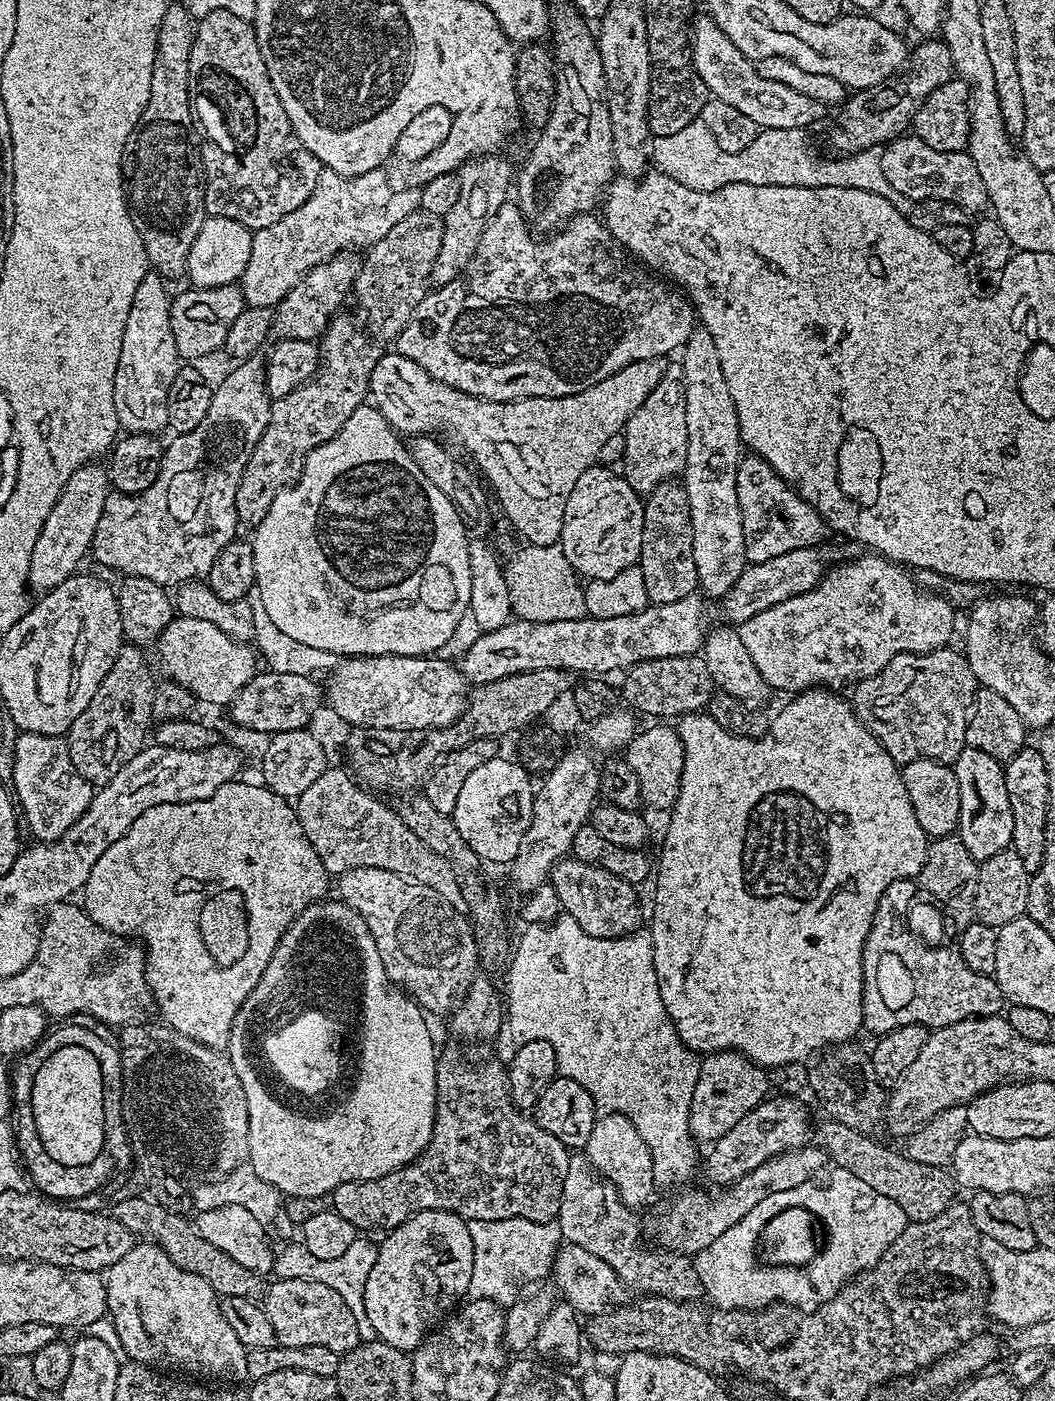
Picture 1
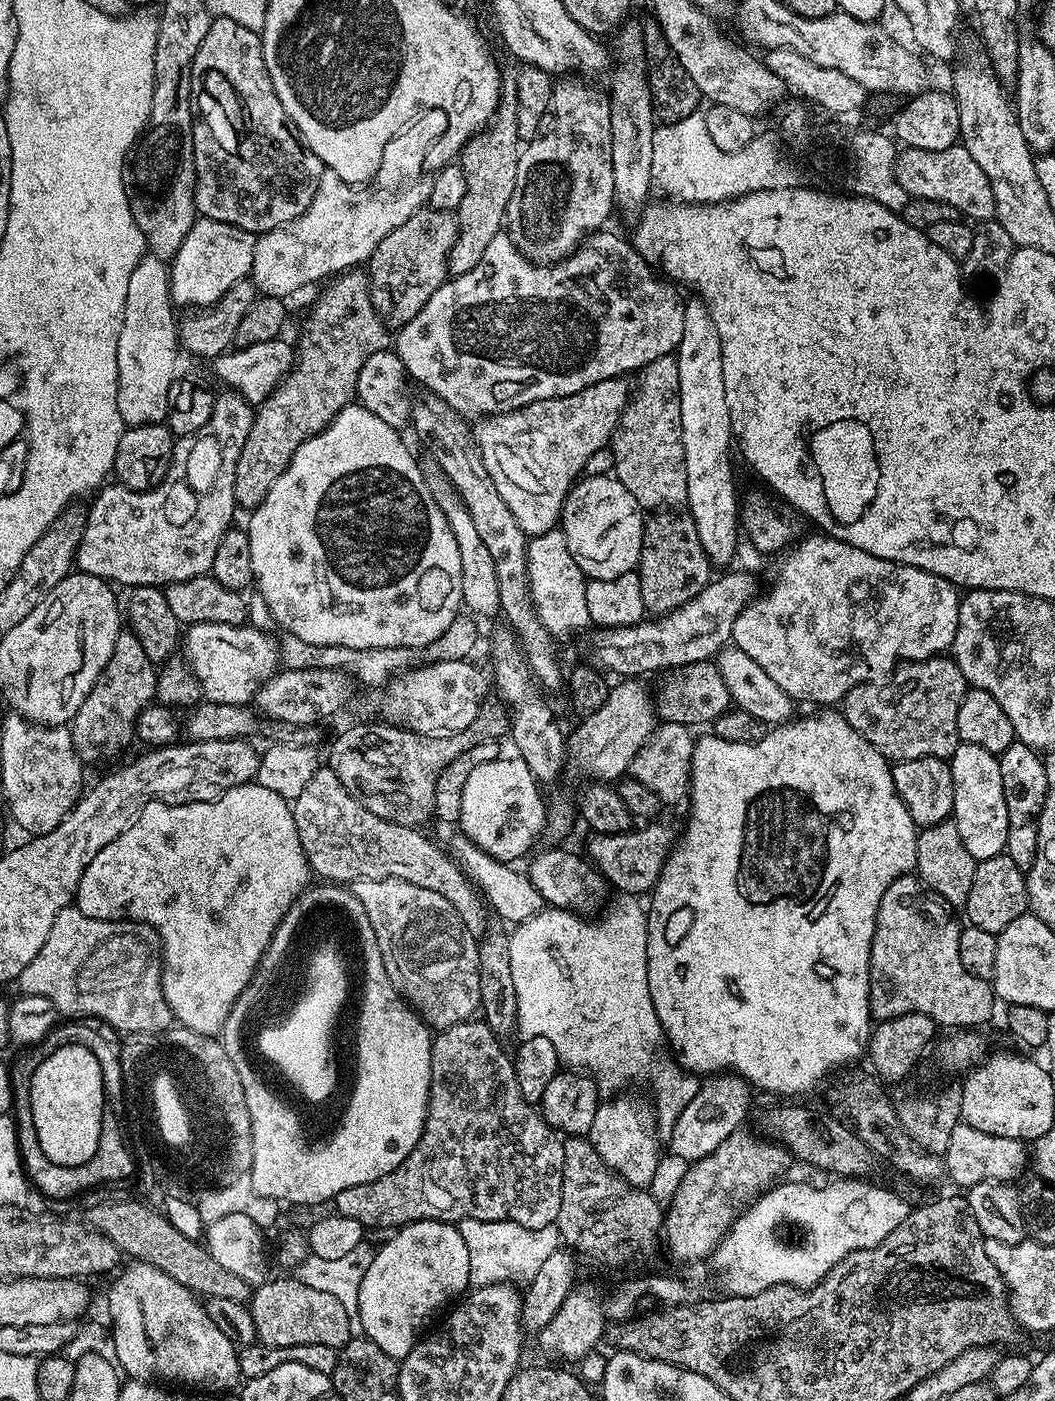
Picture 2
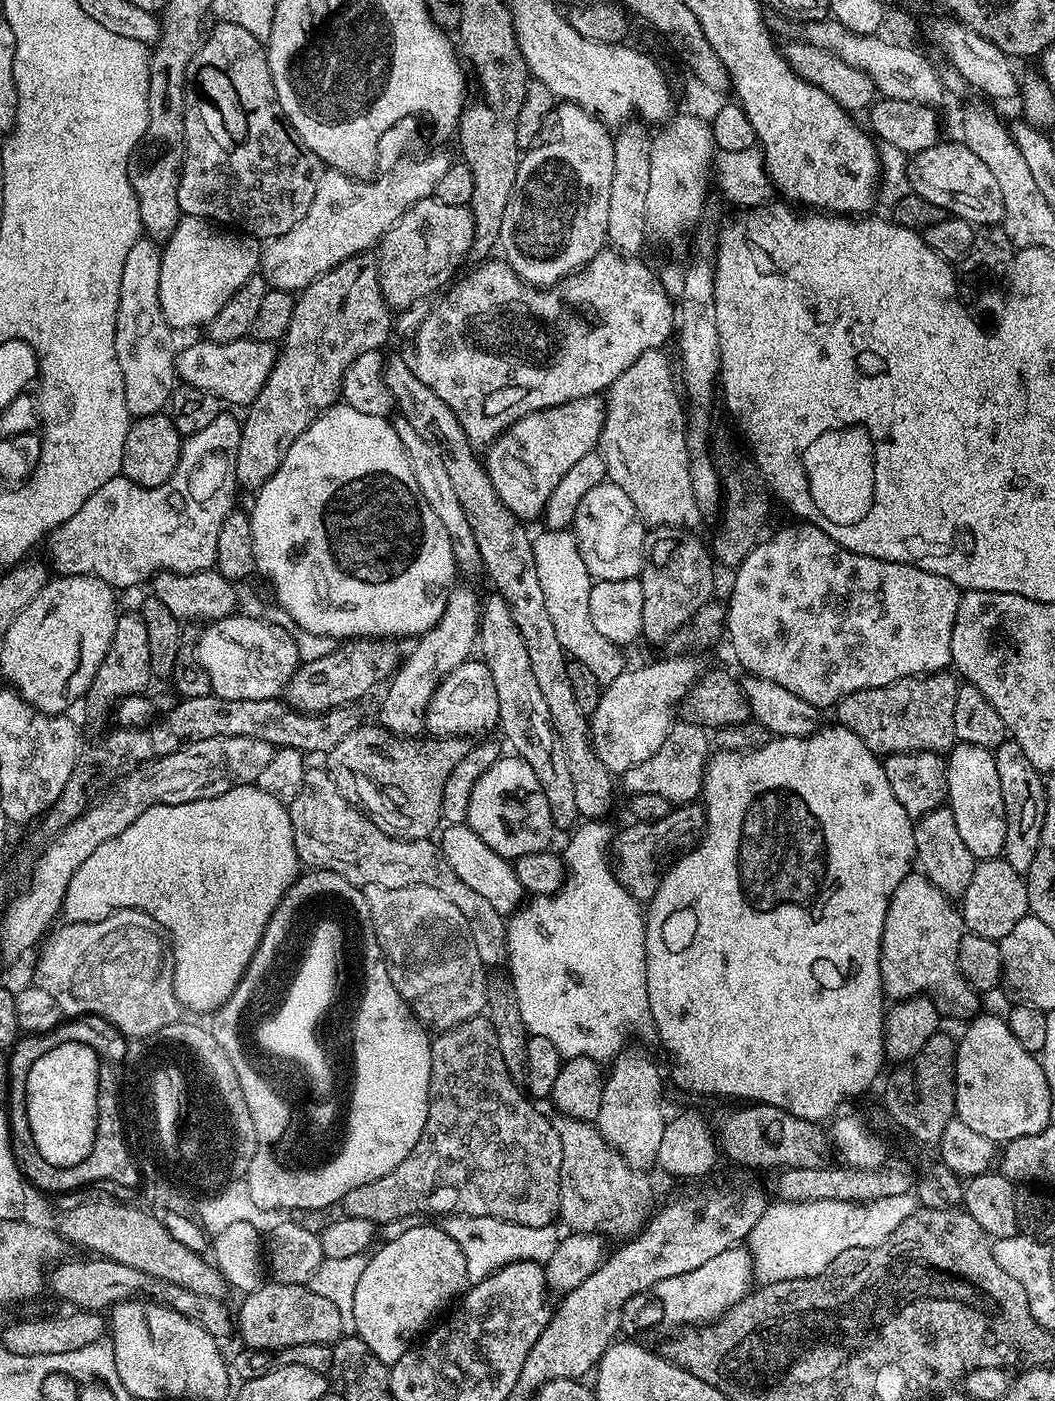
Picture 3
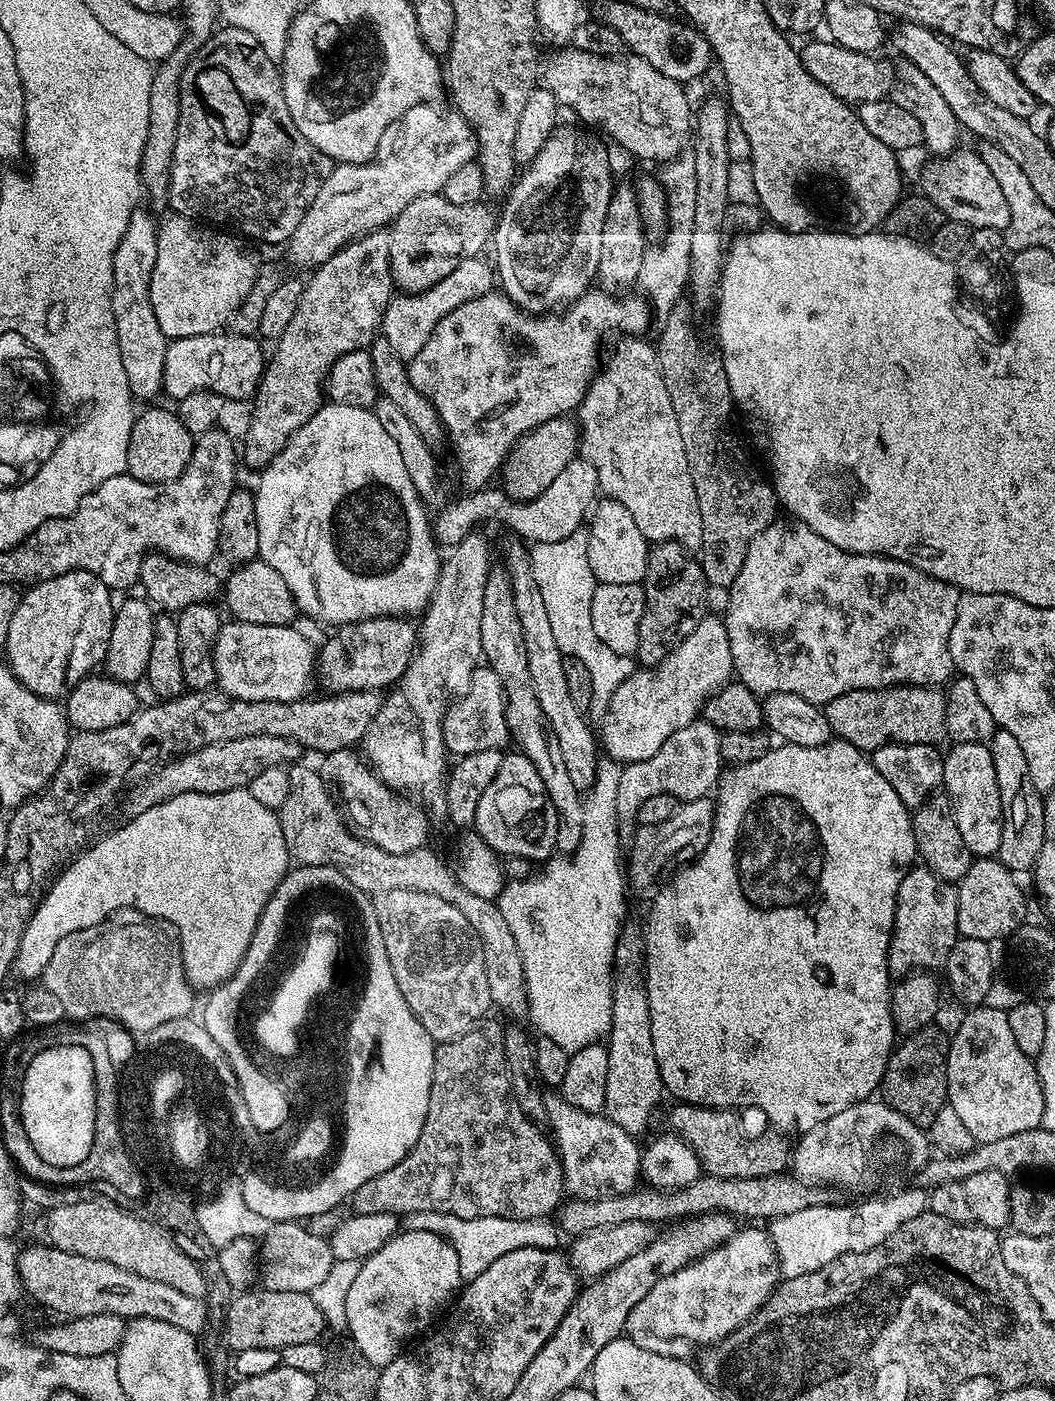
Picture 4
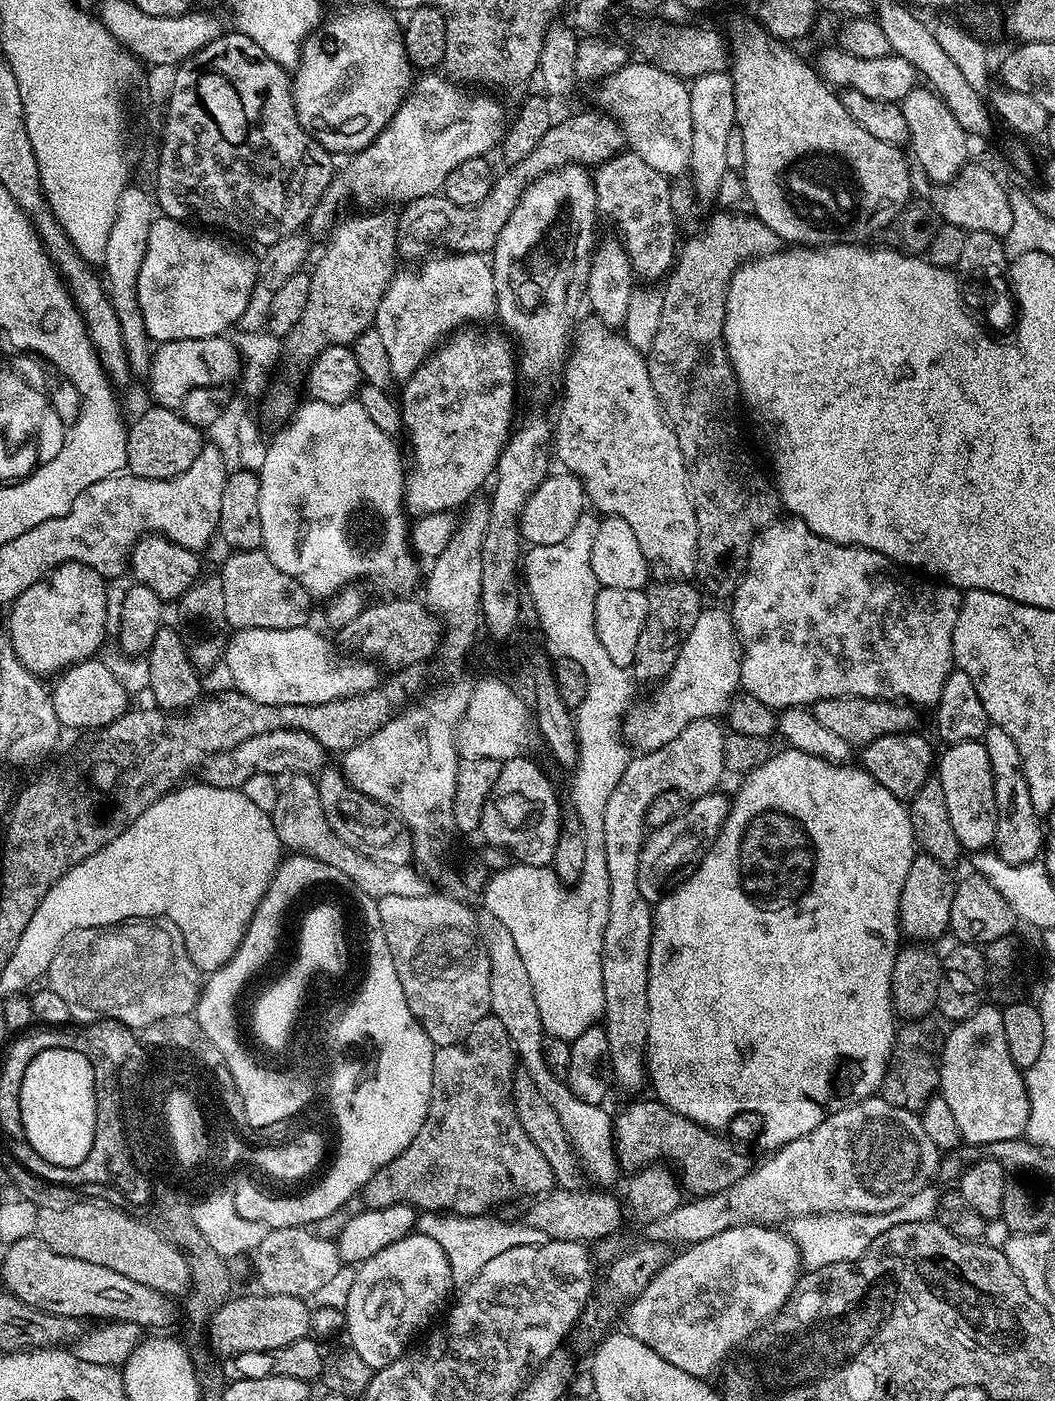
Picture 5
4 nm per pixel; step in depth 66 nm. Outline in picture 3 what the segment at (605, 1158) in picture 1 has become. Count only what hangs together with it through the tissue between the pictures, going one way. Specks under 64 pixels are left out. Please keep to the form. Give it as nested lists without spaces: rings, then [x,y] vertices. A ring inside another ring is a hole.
[[[625,1047],[617,1054],[616,1059],[611,1061],[607,1069],[602,1090],[602,1106],[598,1110],[598,1118],[594,1122],[595,1127],[600,1129],[606,1142],[610,1142],[610,1146],[622,1154],[622,1158],[631,1168],[648,1170],[648,1167],[656,1164],[656,1151],[658,1145],[662,1143],[662,1130],[665,1123],[664,1080],[660,1077],[655,1062],[642,1049]]]

